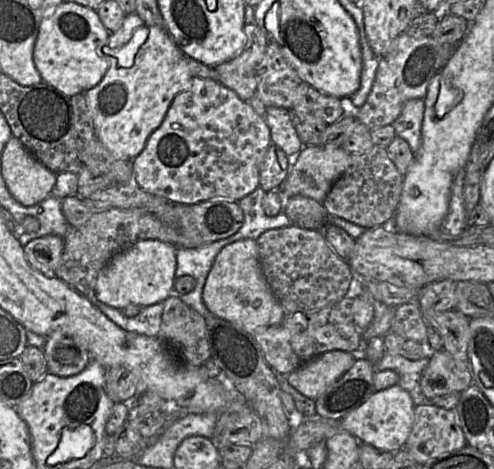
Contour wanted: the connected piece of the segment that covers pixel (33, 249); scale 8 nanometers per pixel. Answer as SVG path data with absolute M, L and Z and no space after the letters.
M46 235L29 241L24 247L24 254L29 264L48 277L55 277L60 264L64 238Z

